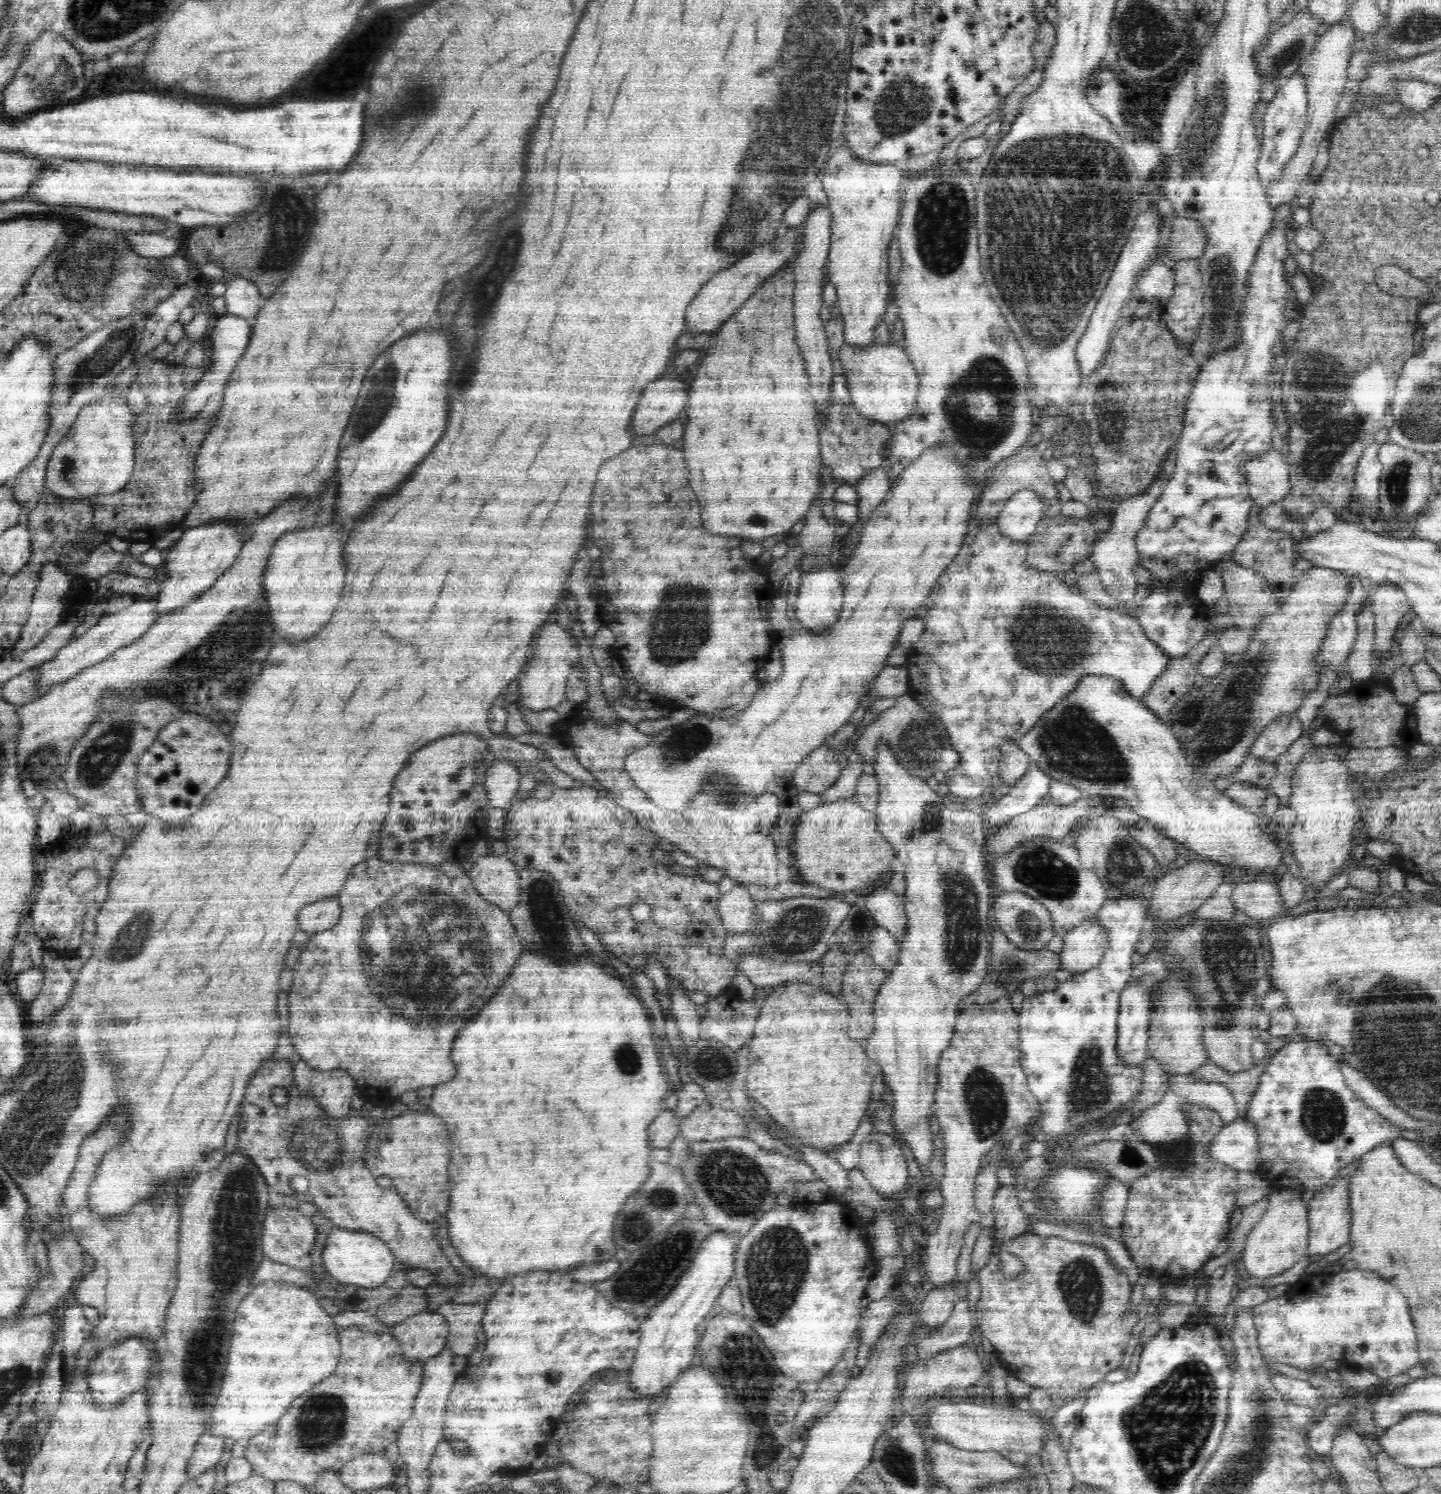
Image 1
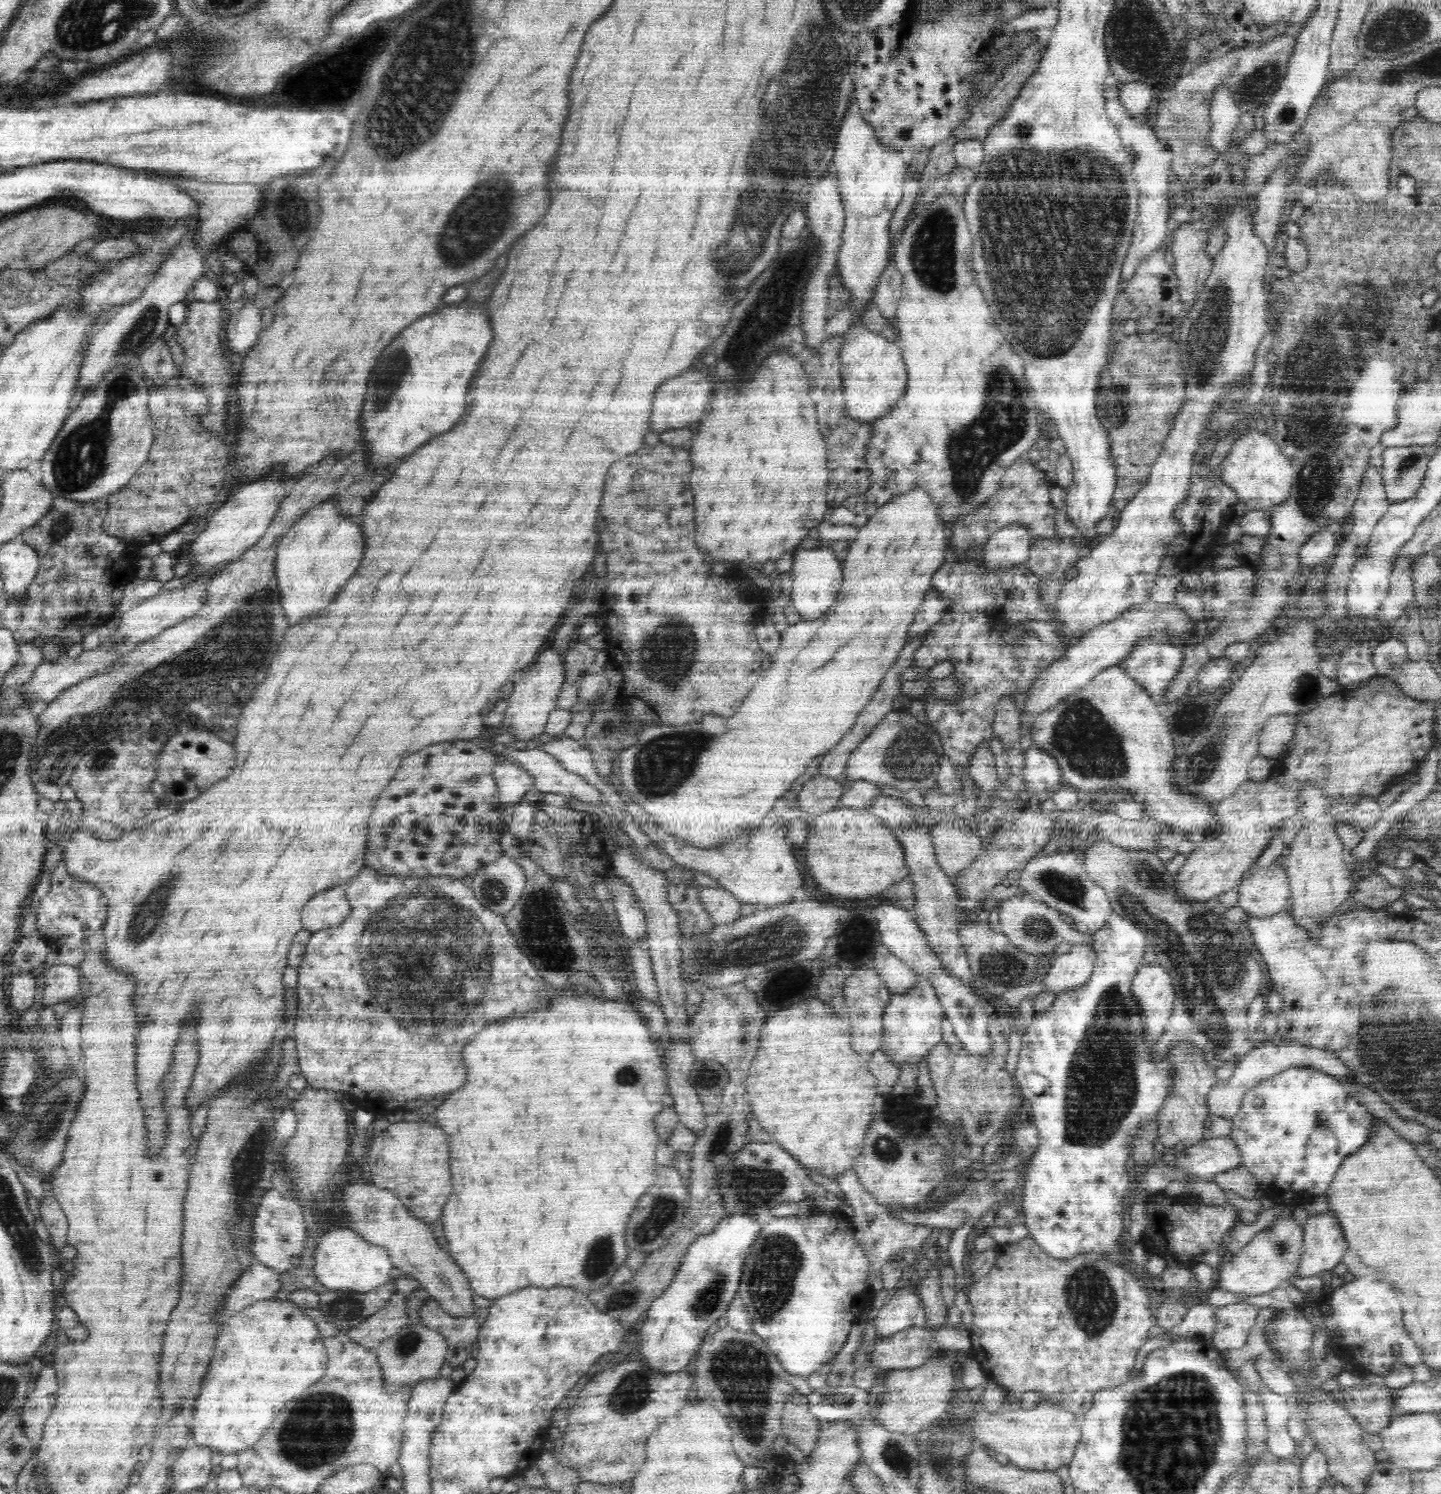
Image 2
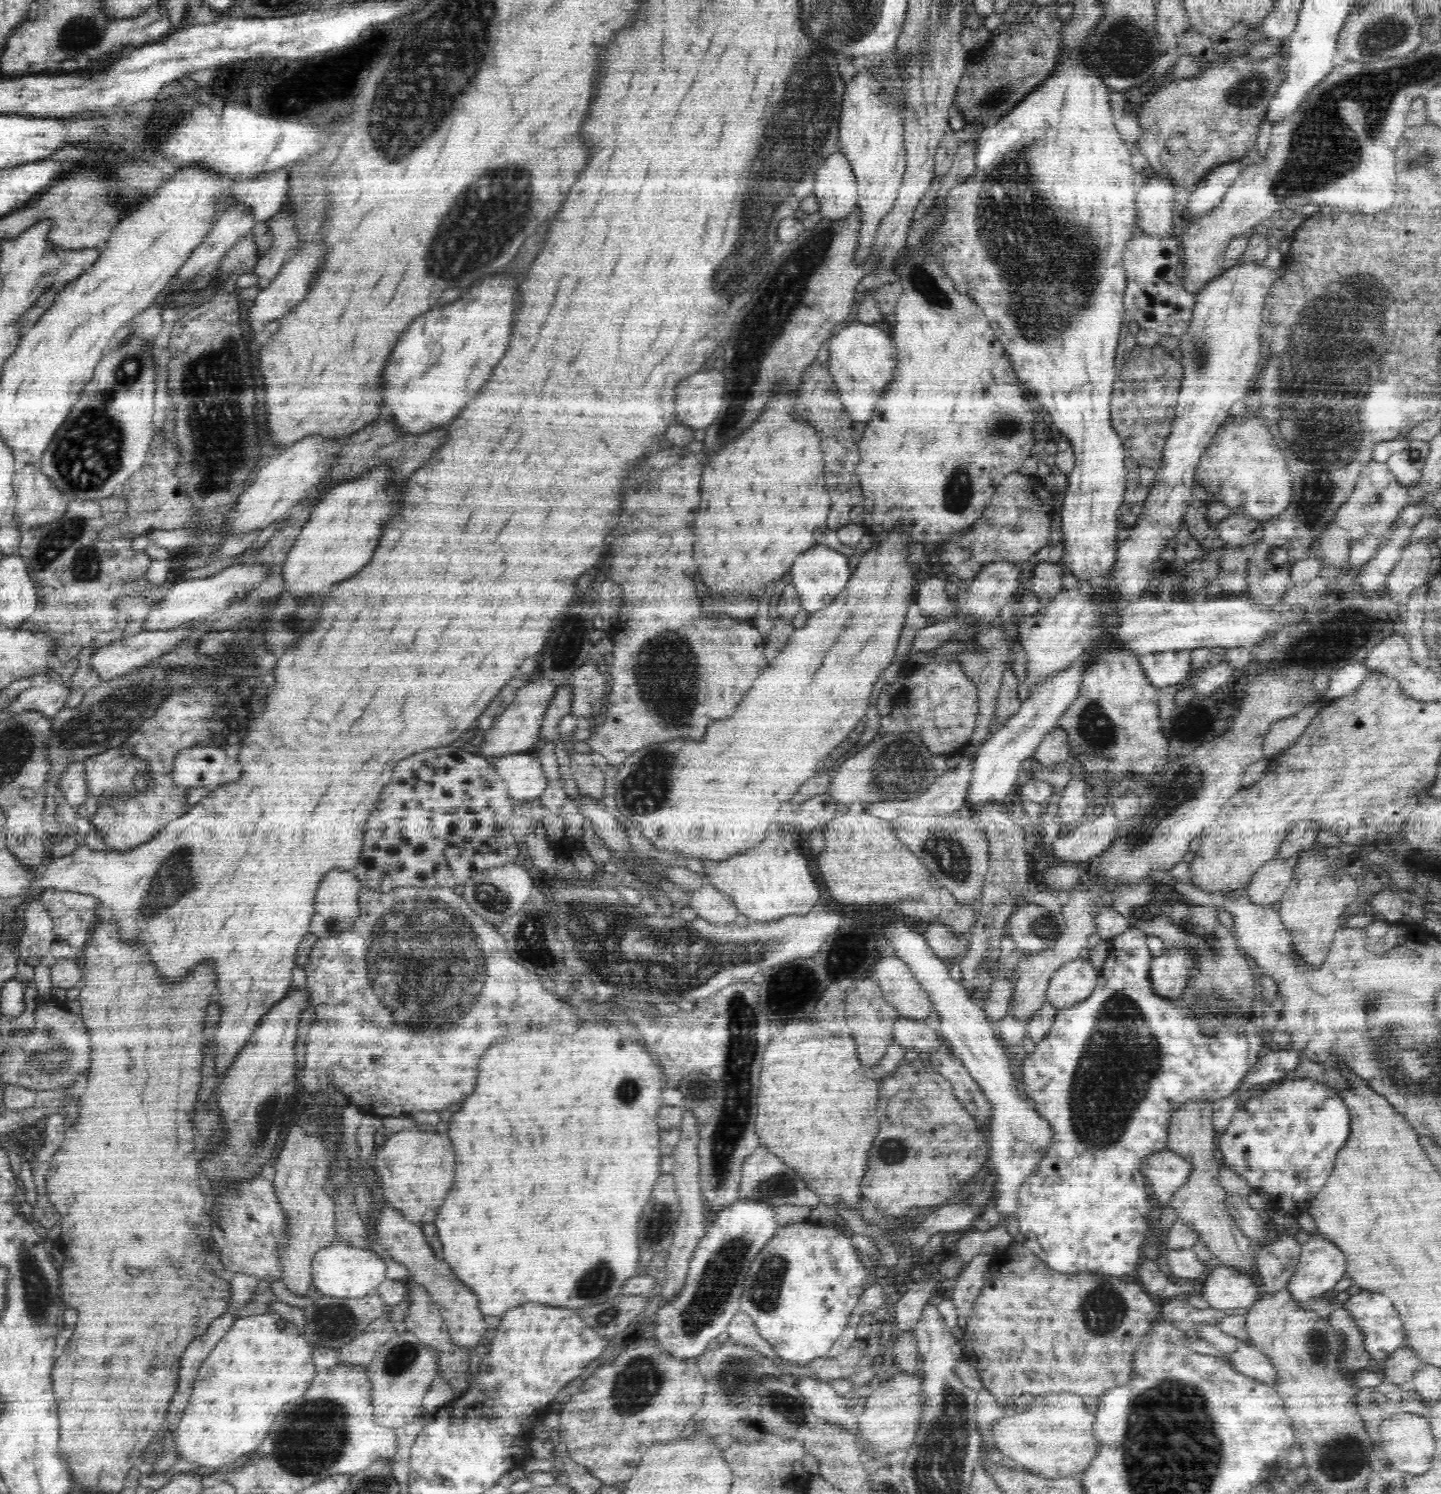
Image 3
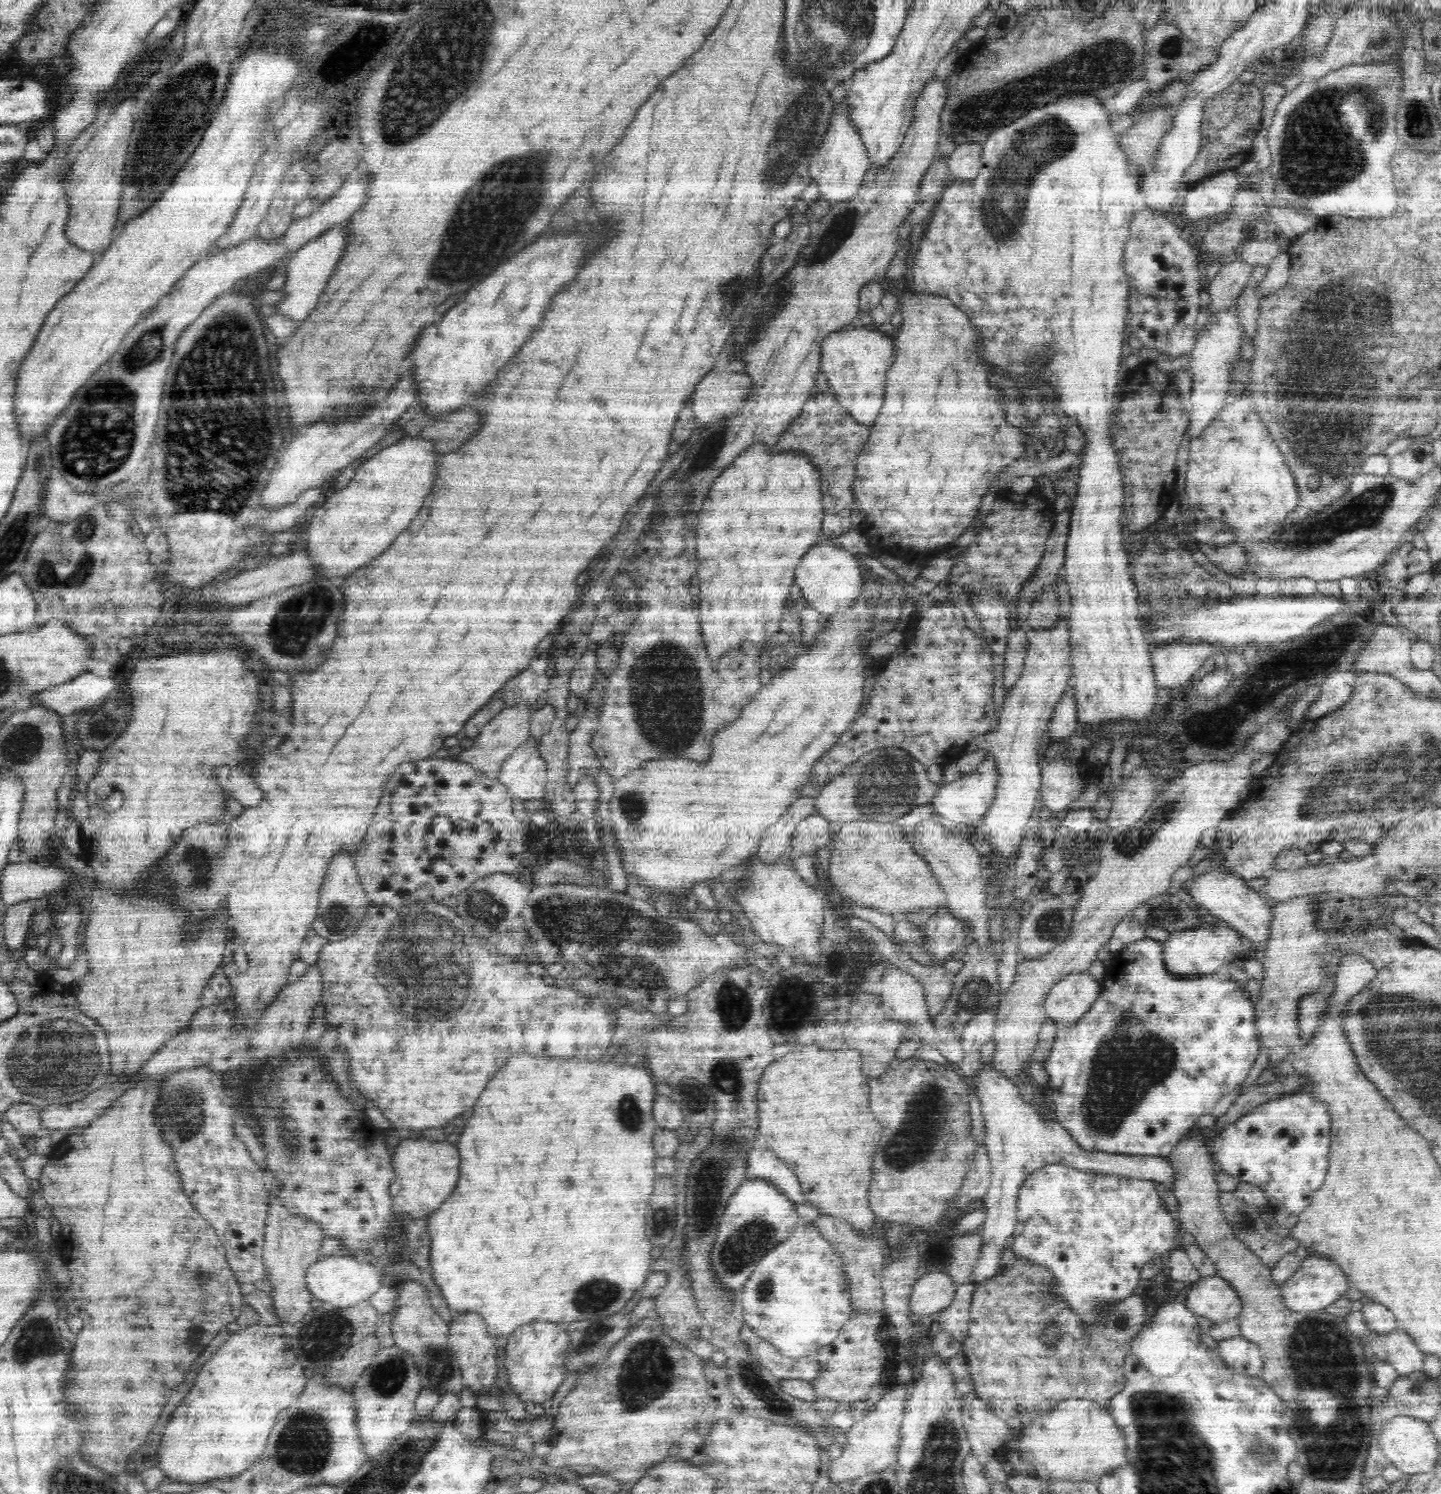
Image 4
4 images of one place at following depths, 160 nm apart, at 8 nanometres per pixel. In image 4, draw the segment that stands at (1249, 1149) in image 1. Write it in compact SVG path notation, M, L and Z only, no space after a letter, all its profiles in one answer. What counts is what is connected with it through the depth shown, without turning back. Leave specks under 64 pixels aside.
M991 1059L984 1062L984 1068L976 1076L976 1095L984 1113L984 1138L990 1157L991 1181L987 1193L983 1196L986 1220L981 1226L982 1230L978 1229L981 1251L969 1280L972 1284L980 1285L994 1278L1003 1268L1000 1258L1017 1223L1019 1188L1030 1175L1043 1166L1062 1163L1064 1166L1093 1174L1115 1174L1126 1178L1156 1180L1167 1186L1173 1184L1174 1169L1165 1157L1083 1150L1058 1121L1036 1111L1029 1104L1029 1099L1020 1095L1018 1086L991 1066Z

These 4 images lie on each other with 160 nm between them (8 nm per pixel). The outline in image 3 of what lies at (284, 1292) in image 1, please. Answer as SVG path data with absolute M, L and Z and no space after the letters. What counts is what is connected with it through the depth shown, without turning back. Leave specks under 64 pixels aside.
M275 1312L236 1319L217 1348L206 1358L194 1394L186 1406L182 1420L174 1431L175 1448L184 1462L202 1468L232 1469L253 1454L264 1442L280 1408L294 1398L300 1398L314 1380L314 1364L310 1344L300 1336L298 1327Z

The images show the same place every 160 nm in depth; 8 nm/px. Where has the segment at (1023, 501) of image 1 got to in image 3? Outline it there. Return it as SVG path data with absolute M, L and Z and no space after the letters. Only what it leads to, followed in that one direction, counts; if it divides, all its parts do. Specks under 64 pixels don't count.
M1030 559L1016 564L1003 560L986 564L970 583L969 594L955 602L957 612L963 612L977 622L1002 624L998 620L1000 608L1012 598L1021 570Z

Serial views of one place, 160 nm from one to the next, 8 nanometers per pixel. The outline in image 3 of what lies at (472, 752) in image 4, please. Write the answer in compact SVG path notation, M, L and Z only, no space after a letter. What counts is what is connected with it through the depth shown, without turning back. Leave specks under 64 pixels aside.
M539 671L529 677L528 684L516 692L510 706L505 708L495 718L494 724L482 734L483 743L479 745L478 754L495 759L502 755L534 751L542 742L539 730L544 713L558 689L551 680L539 676Z

